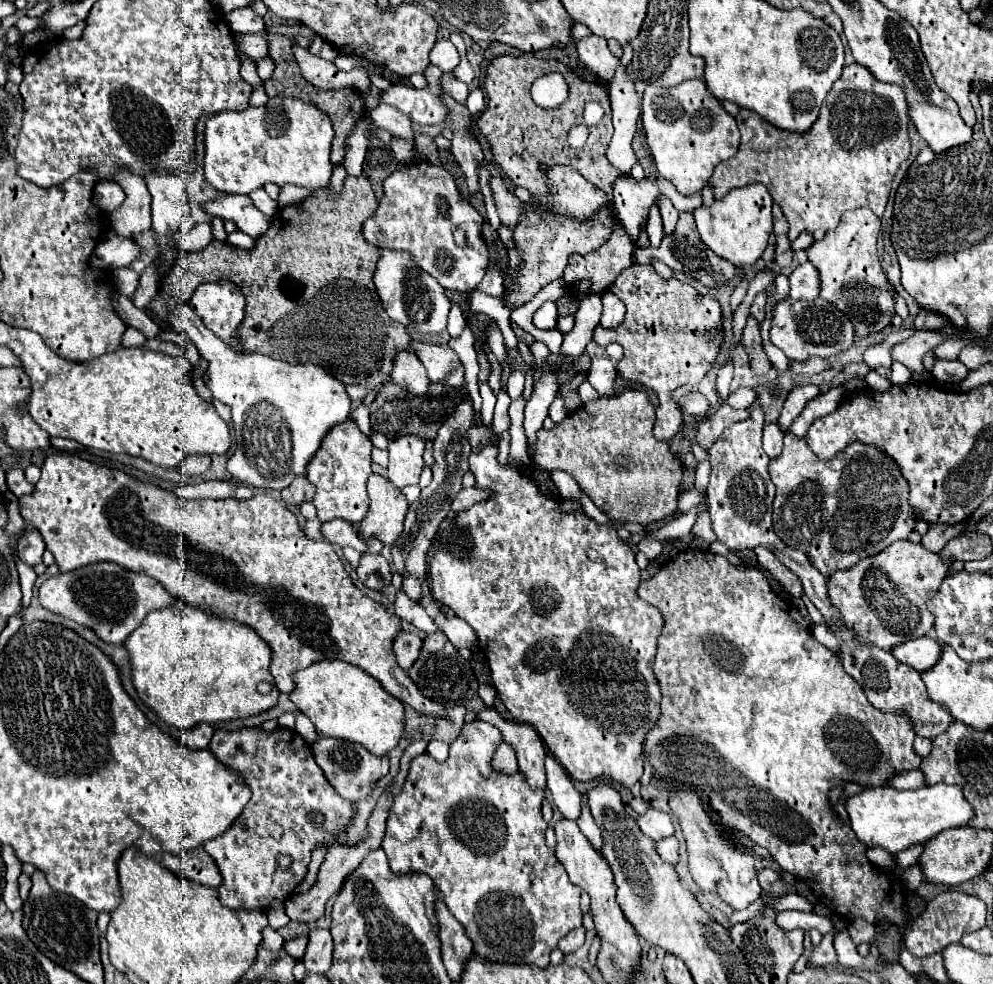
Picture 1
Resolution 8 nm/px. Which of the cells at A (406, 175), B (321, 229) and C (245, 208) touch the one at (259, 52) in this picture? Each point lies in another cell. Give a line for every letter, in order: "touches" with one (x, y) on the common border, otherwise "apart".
A: apart
B: apart
C: apart

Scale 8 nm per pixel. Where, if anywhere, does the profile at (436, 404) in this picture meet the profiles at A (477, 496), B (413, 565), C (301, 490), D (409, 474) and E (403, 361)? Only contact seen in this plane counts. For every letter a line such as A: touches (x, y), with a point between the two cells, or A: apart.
A: apart
B: touches (449, 416)
C: apart
D: touches (407, 434)
E: touches (409, 391)

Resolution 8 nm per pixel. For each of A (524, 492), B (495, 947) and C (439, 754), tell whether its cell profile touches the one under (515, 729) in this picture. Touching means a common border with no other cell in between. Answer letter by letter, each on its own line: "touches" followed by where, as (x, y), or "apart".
A: touches (535, 731)
B: touches (492, 725)
C: apart

